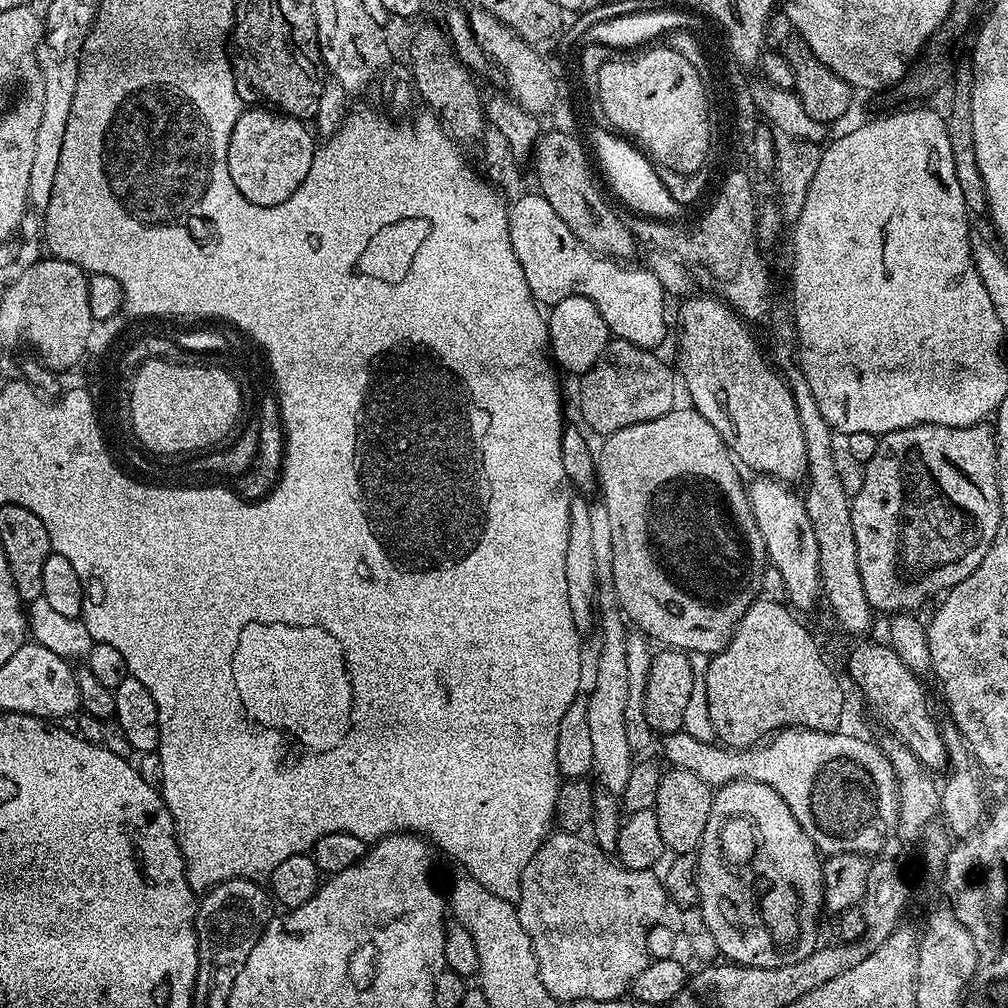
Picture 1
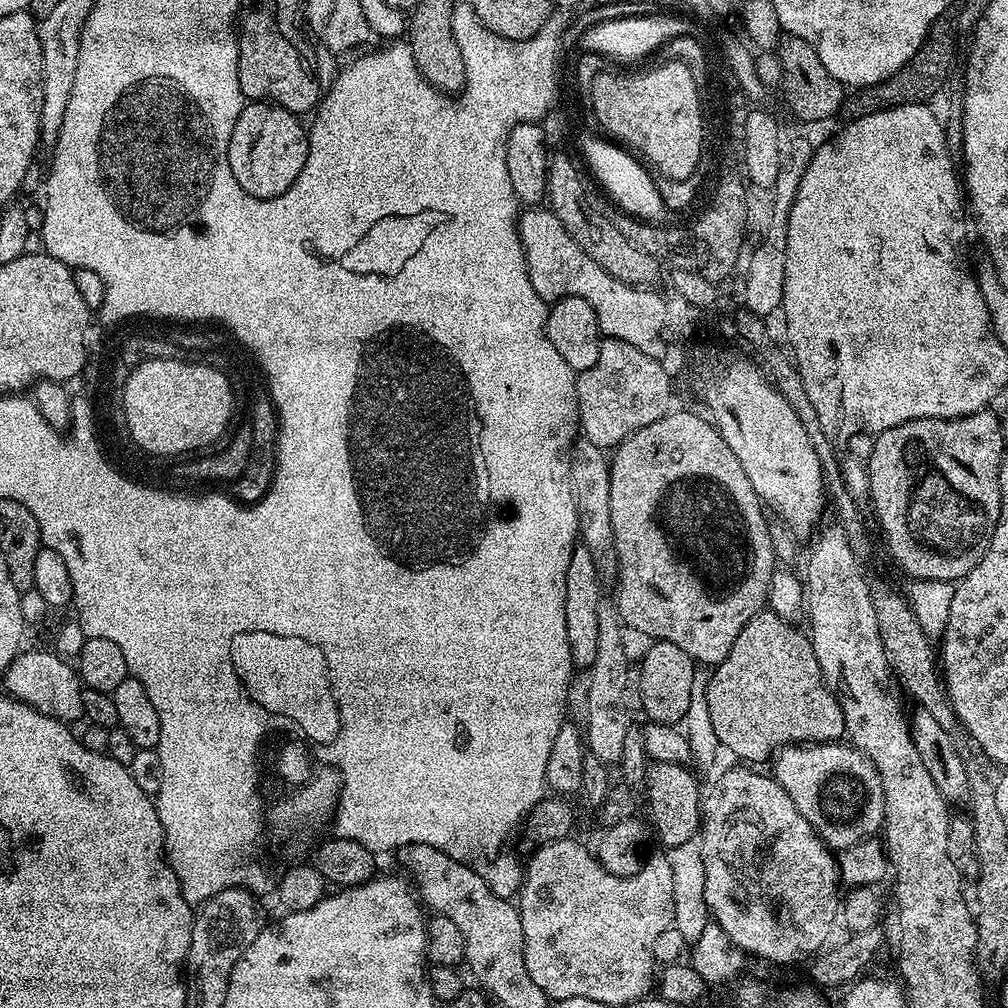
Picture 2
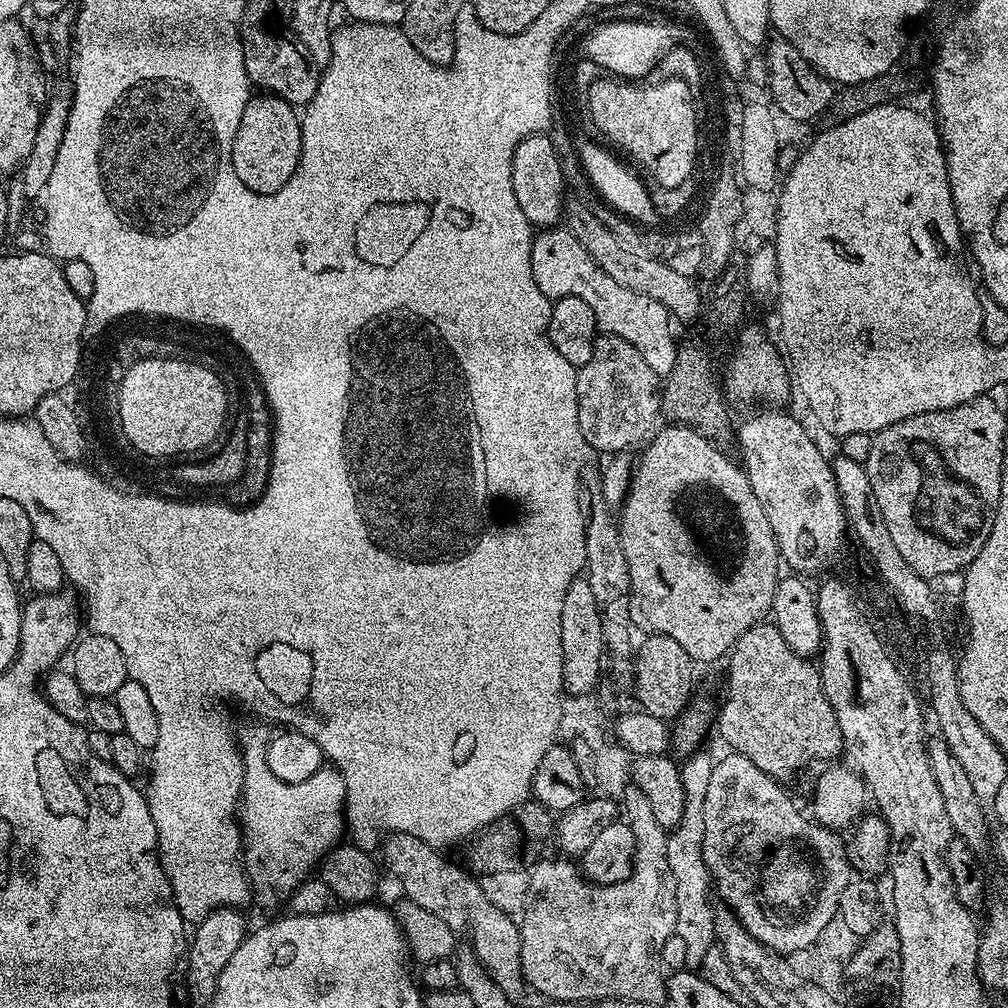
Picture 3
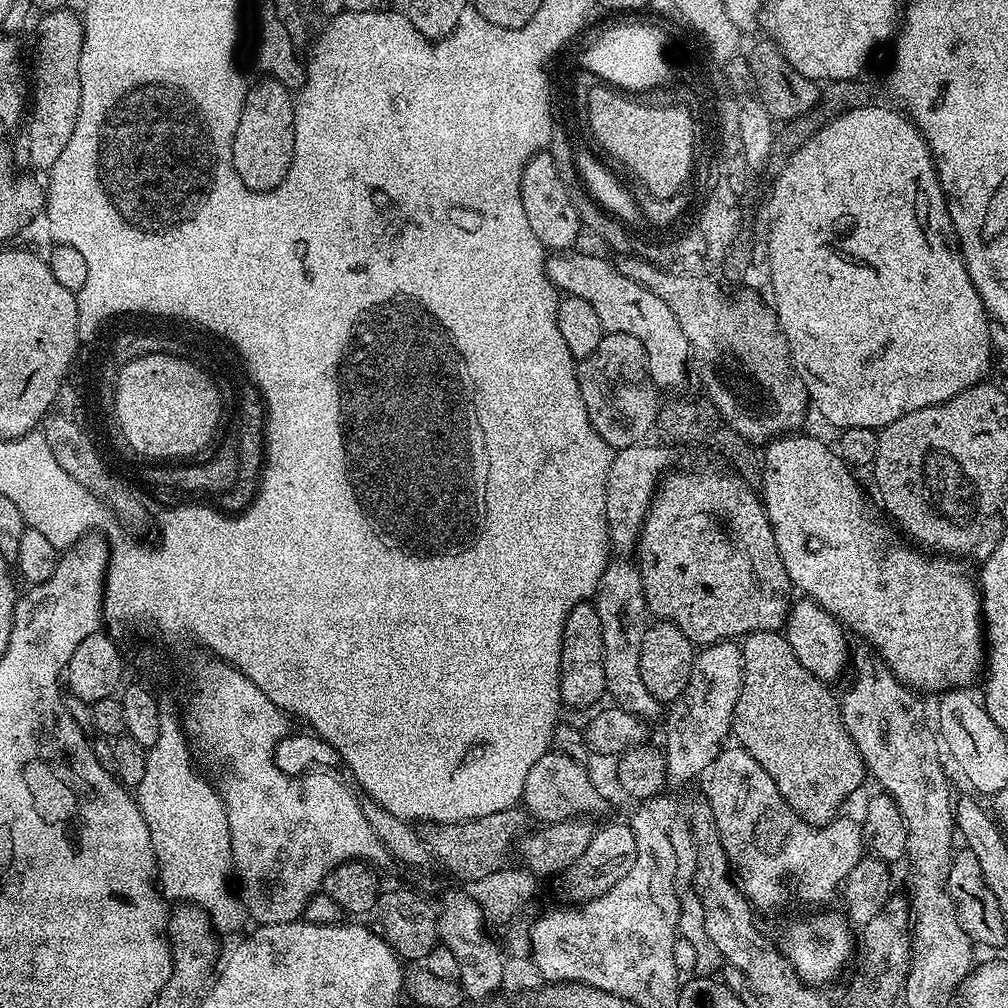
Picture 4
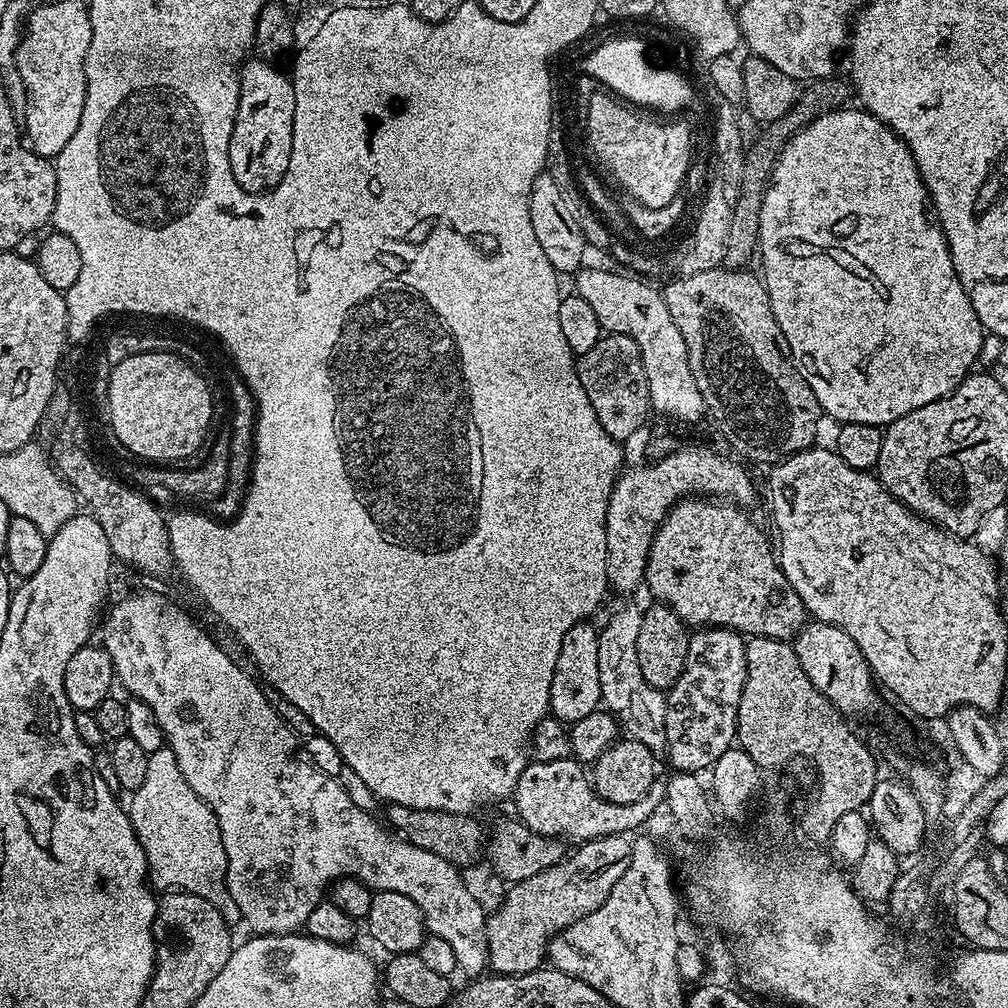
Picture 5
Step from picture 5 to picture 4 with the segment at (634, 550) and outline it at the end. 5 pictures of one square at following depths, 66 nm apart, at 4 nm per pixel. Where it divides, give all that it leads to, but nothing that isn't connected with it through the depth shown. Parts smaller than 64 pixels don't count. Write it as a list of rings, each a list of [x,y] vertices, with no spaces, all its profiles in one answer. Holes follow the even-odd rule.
[[[647,443],[632,444],[628,448],[619,449],[613,455],[610,462],[610,474],[606,478],[606,494],[604,495],[604,518],[608,526],[608,539],[611,547],[616,548],[617,553],[628,554],[636,547],[636,541],[640,538],[640,528],[644,525],[644,519],[648,513],[648,507],[652,505],[652,497],[666,470],[673,467],[672,456],[667,452],[667,447],[647,448]]]

